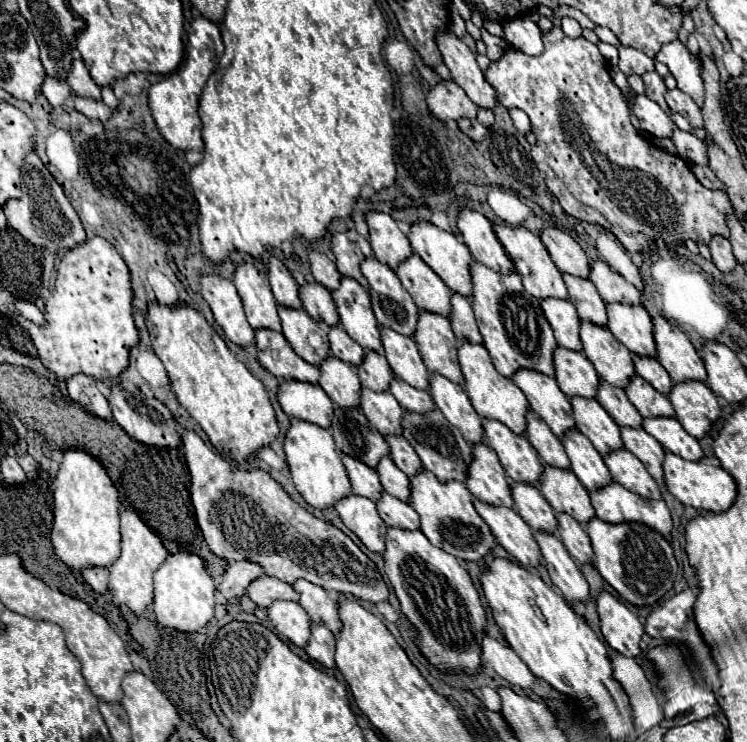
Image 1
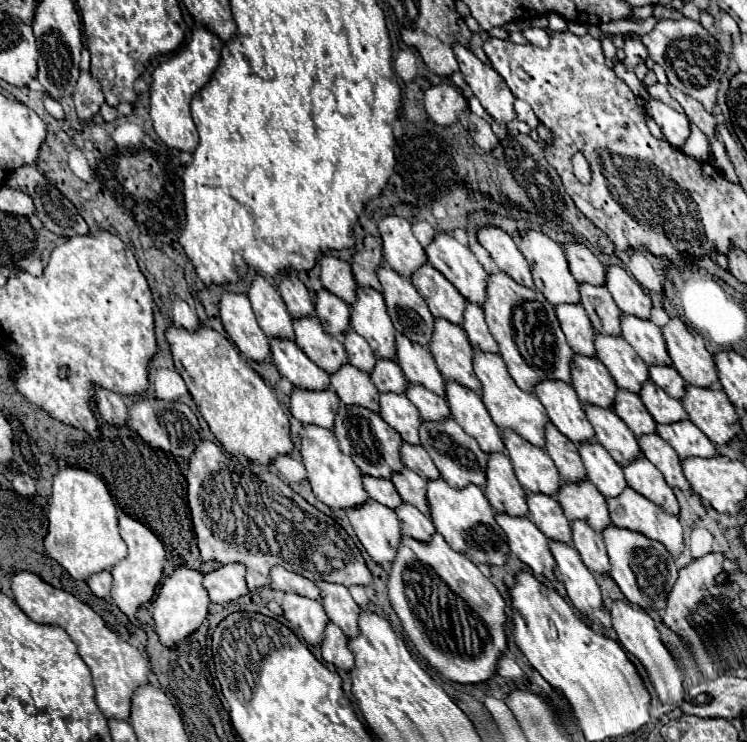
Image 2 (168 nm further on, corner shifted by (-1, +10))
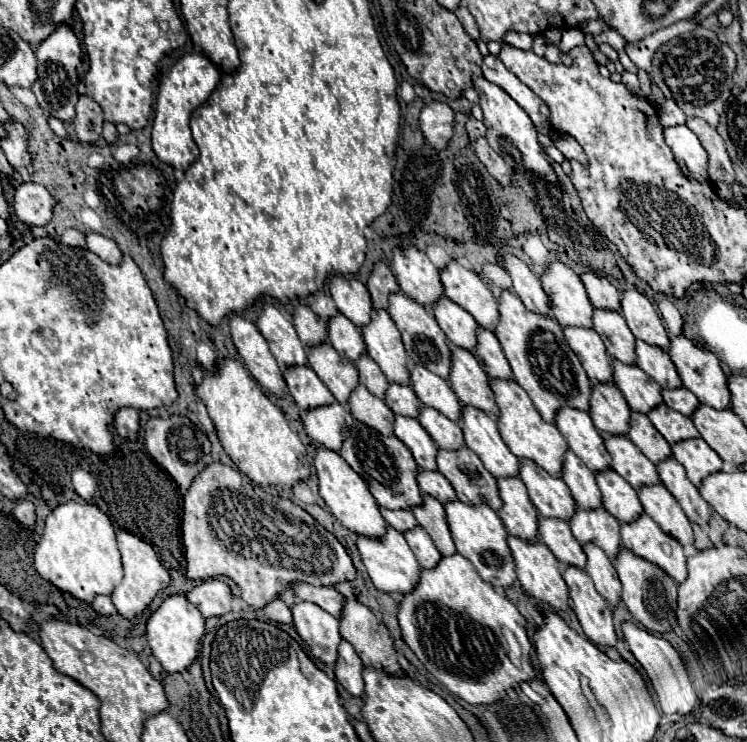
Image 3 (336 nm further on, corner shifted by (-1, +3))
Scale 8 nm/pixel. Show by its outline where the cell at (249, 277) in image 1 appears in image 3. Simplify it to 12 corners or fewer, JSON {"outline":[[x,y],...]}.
{"outline":[[273,304],[257,326],[283,370],[307,364],[293,324]]}

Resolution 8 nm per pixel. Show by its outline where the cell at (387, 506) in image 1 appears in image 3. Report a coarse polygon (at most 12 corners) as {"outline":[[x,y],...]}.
{"outline":[[421,526],[405,532],[421,568],[435,568],[439,550]]}

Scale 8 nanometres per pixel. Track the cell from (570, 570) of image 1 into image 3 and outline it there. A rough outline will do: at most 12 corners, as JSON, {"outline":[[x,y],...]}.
{"outline":[[569,566],[571,608],[587,638],[615,646],[613,610],[601,600],[593,580]]}

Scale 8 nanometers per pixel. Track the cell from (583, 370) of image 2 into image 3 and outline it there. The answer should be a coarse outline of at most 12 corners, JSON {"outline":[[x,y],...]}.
{"outline":[[593,384],[589,416],[601,434],[627,436],[631,408],[617,386]]}

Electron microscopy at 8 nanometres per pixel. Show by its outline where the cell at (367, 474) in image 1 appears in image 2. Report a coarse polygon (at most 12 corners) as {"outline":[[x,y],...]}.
{"outline":[[363,475],[371,499],[395,509],[401,503],[389,479]]}

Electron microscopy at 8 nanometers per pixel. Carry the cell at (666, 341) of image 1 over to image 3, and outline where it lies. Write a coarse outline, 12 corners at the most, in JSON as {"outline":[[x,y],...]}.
{"outline":[[671,336],[683,386],[715,410],[729,408],[727,376],[713,352]]}

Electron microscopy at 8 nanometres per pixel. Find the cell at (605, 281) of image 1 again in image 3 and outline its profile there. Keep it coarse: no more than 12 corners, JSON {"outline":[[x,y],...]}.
{"outline":[[637,290],[623,292],[621,314],[635,338],[669,350],[655,306]]}

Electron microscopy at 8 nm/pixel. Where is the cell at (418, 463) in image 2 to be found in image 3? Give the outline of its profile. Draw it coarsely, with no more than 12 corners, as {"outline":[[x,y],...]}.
{"outline":[[421,472],[417,482],[441,504],[457,500],[441,472]]}

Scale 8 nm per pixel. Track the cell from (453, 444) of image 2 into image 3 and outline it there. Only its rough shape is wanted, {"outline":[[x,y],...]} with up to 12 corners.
{"outline":[[439,450],[439,472],[461,502],[503,506],[473,450]]}

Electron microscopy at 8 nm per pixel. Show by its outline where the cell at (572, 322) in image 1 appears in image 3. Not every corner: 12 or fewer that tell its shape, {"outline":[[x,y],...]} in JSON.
{"outline":[[565,328],[593,382],[613,384],[613,366],[591,328]]}

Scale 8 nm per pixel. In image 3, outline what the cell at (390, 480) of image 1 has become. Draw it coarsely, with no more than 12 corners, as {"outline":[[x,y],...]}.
{"outline":[[423,494],[411,508],[441,556],[453,556],[455,544],[439,500]]}

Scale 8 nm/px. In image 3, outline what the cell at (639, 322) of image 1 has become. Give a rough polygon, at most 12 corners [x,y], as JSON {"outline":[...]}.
{"outline":[[637,340],[637,366],[661,388],[681,388],[675,364]]}

